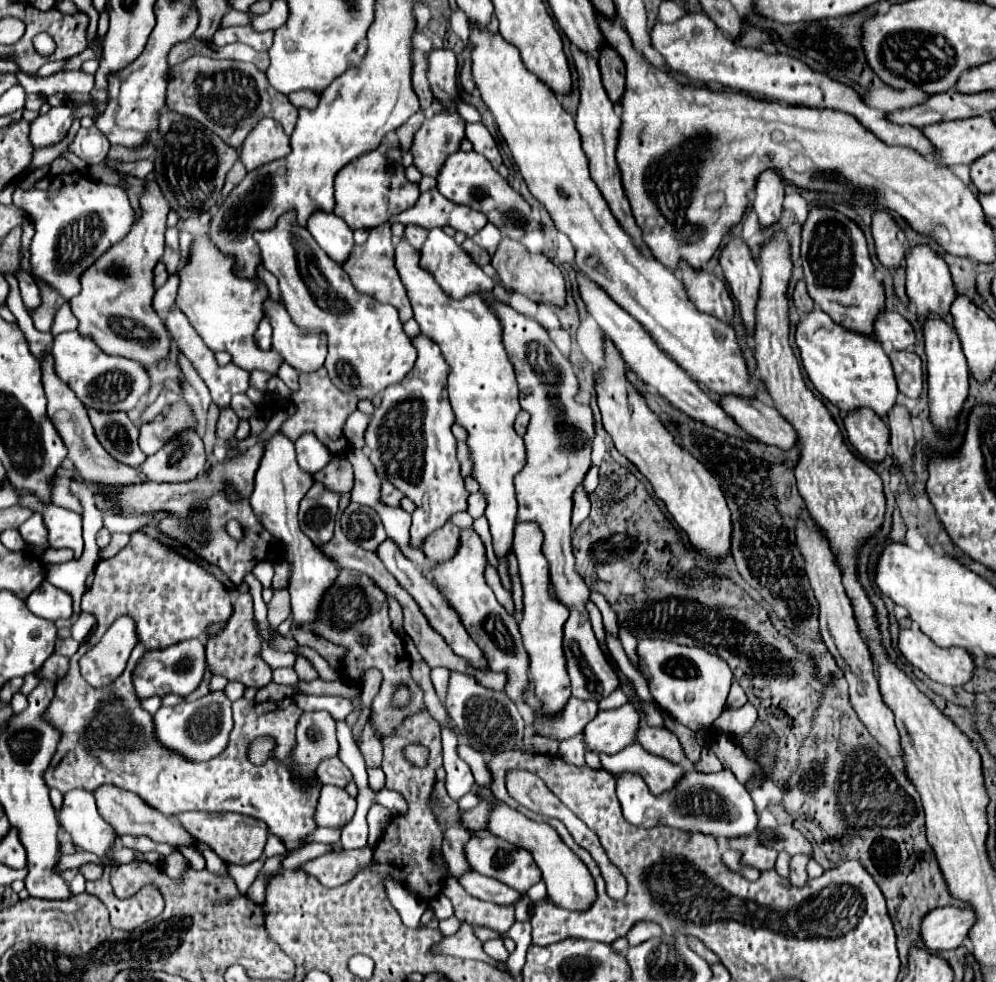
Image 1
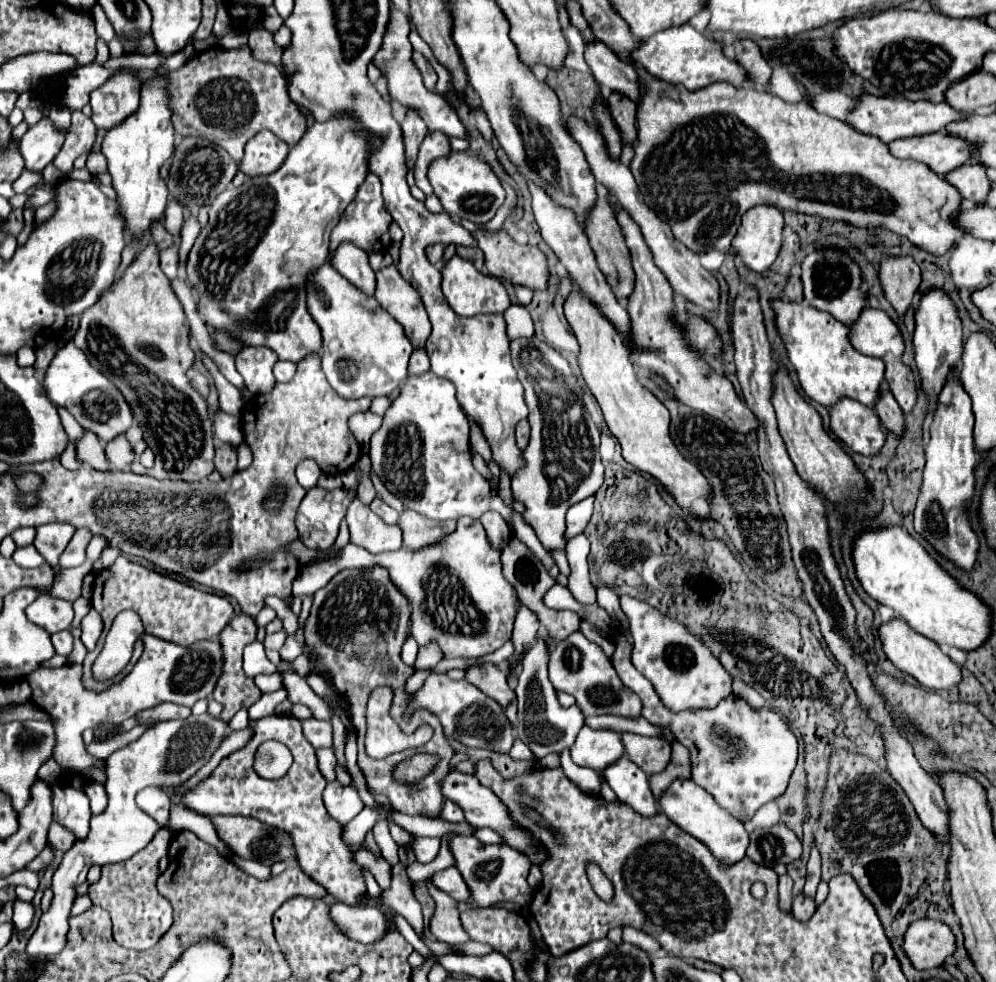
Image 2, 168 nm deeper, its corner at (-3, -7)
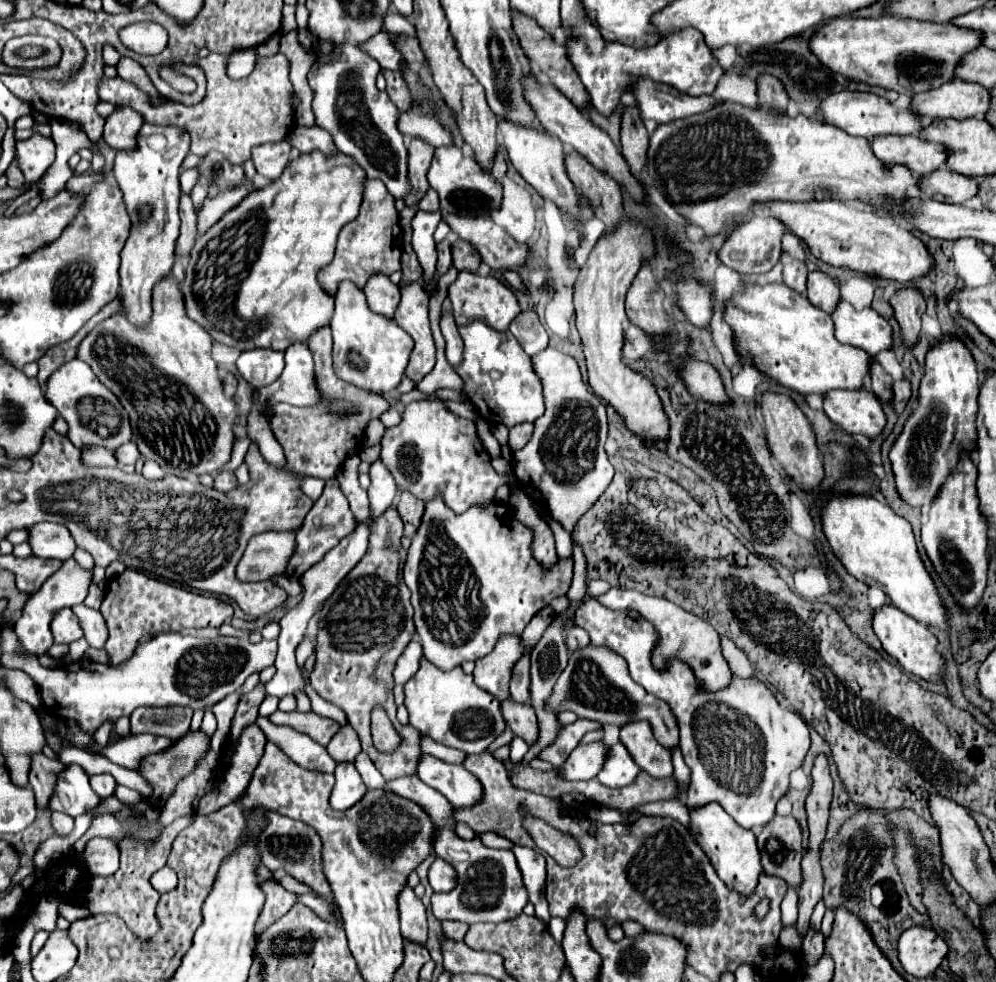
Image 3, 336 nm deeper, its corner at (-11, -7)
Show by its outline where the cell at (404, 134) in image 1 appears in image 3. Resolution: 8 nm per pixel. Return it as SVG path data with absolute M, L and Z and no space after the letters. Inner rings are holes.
M413 138L409 144L409 184L411 184L411 196L405 198L407 206L413 206L421 200L421 196L427 192L429 182L427 182L427 170L431 164L431 158L435 154L435 148L421 140Z

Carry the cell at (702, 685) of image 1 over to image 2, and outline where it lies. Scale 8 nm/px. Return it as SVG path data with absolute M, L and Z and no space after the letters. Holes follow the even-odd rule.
M621 594L619 604L629 620L629 632L633 638L633 666L655 686L669 710L681 712L687 708L713 708L731 694L729 672L685 626L673 618L667 618L643 600Z

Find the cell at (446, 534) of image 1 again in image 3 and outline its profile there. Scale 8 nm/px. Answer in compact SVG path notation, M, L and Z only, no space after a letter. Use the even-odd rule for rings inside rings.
M403 492L397 510L399 510L399 514L401 514L403 522L405 522L405 536L413 538L415 532L419 530L419 526L421 526L421 518L425 514L425 502L417 500L409 492Z

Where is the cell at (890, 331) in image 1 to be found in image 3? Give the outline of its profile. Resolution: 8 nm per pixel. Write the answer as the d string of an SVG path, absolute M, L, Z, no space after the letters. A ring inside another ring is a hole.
M841 300L831 318L835 322L835 336L839 342L861 348L869 356L893 348L893 330L873 308L855 310L849 302Z

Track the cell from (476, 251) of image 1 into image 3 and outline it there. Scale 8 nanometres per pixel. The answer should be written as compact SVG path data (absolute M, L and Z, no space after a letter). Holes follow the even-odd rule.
M465 240L453 242L453 266L457 270L477 272L479 264L481 264L481 256L477 254L477 250L469 242L465 242Z

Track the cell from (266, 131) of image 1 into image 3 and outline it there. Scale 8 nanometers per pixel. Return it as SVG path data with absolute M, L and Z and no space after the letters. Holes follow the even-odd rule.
M281 140L277 144L261 144L253 148L253 164L261 176L265 176L267 180L275 180L289 164L289 154L291 144L287 140Z

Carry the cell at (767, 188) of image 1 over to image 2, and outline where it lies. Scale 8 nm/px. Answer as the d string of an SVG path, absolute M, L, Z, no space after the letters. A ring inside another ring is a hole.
M757 206L745 212L737 238L733 238L733 252L741 262L753 270L767 270L779 254L783 232L783 214L775 206Z

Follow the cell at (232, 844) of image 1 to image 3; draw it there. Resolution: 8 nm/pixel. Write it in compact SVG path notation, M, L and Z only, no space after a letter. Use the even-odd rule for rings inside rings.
M267 814L267 826L261 830L259 838L257 838L257 854L261 864L265 864L271 872L275 872L277 868L283 868L287 874L291 874L293 878L297 878L299 882L305 882L307 886L311 886L319 896L331 900L329 896L329 884L321 872L321 840L317 836L317 832L313 832L307 824L285 818L281 814Z

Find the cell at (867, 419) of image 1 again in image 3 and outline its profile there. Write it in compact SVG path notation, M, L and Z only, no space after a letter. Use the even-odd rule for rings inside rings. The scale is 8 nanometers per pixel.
M833 390L823 398L825 414L849 434L863 434L867 438L877 438L885 424L885 412L877 396L871 390Z

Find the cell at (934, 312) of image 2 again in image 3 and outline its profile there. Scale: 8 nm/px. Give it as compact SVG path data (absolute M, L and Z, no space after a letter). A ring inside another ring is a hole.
M943 334L925 356L925 374L919 386L919 406L905 422L901 436L895 440L889 460L895 472L897 492L905 502L927 512L941 480L949 474L961 450L975 448L975 414L977 414L979 374L969 348L955 336Z

